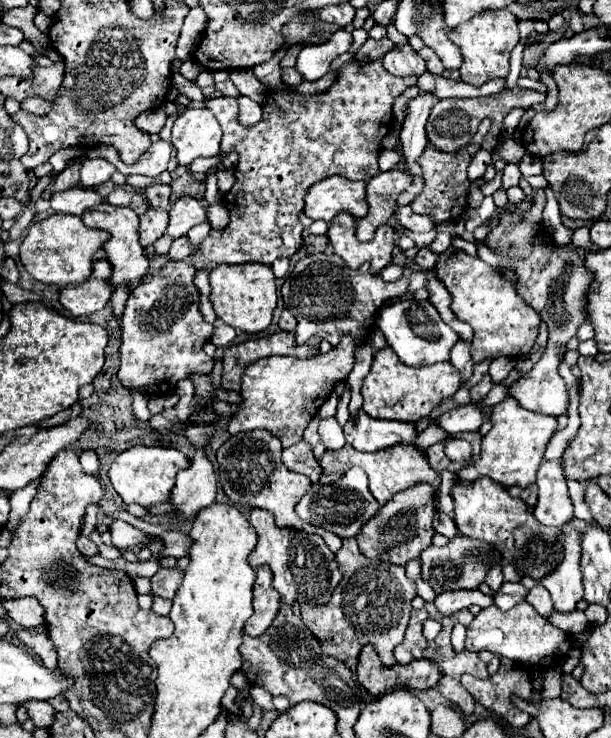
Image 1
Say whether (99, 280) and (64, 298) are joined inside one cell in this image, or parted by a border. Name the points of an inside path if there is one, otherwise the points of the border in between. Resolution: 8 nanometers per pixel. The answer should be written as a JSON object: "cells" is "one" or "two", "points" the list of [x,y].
{"cells":"one","points":[[82,292]]}

